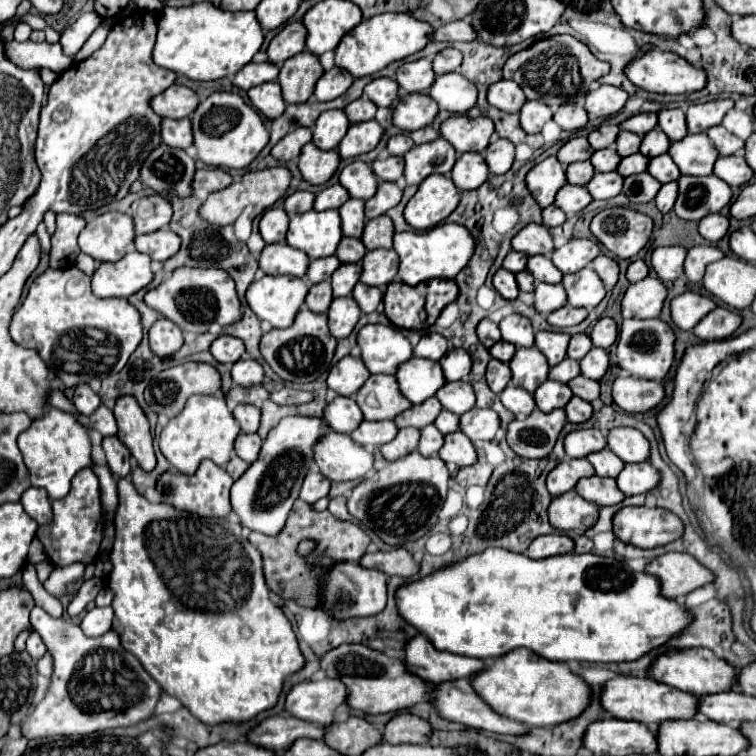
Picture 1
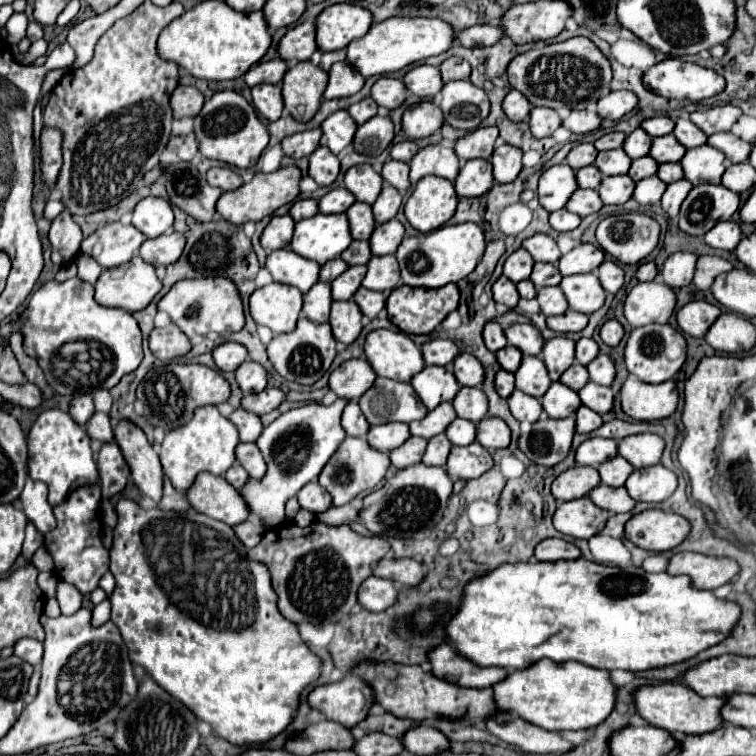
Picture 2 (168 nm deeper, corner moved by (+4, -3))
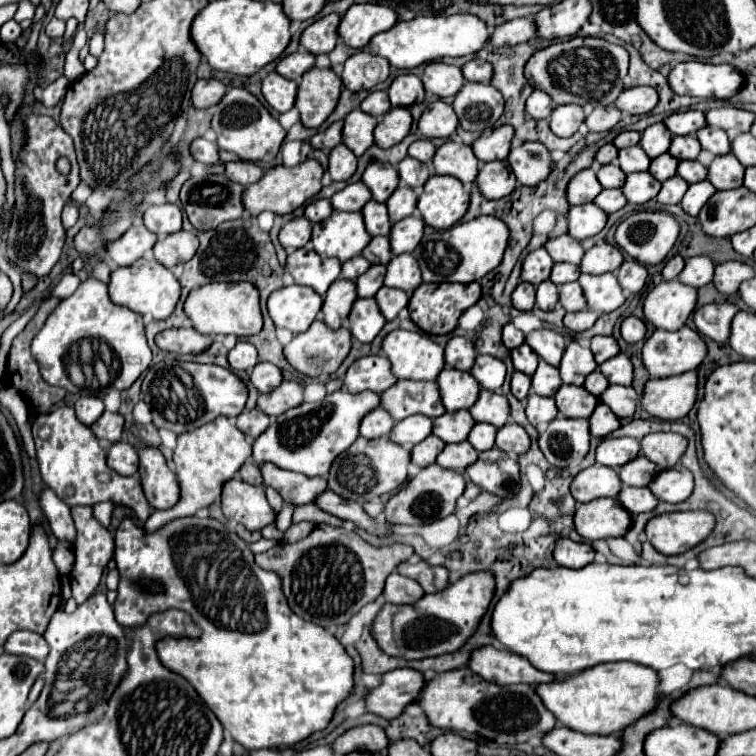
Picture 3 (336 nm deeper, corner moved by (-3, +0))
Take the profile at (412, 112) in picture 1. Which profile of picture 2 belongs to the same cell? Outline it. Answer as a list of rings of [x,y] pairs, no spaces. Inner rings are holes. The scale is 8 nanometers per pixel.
[[[424,100],[418,104],[406,106],[404,116],[402,116],[402,130],[406,138],[418,140],[436,132],[442,126],[442,122],[444,120],[442,120],[440,106],[430,100]]]

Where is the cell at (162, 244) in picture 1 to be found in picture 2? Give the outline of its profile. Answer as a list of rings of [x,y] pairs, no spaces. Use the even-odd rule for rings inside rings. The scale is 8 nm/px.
[[[170,232],[152,240],[144,240],[140,246],[140,258],[152,266],[168,266],[176,262],[184,250],[186,238],[182,234]]]

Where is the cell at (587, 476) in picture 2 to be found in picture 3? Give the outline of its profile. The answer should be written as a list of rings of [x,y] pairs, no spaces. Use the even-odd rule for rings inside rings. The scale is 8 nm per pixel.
[[[593,465],[581,471],[571,483],[571,495],[579,503],[589,503],[597,497],[617,497],[621,491],[621,479],[615,469]]]

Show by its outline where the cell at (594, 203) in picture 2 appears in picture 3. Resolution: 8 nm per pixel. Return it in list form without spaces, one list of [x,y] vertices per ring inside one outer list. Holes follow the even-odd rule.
[[[603,189],[597,195],[595,205],[599,205],[607,213],[615,213],[615,211],[619,211],[619,209],[623,209],[627,205],[627,199],[625,199],[621,189]]]

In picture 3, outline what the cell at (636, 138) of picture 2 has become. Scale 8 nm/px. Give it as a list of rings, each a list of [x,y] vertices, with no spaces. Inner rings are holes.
[[[655,123],[651,127],[647,127],[643,131],[643,137],[641,137],[641,147],[645,149],[645,153],[649,157],[657,157],[657,155],[663,155],[669,151],[669,143],[673,139],[673,133],[667,131],[665,123]]]

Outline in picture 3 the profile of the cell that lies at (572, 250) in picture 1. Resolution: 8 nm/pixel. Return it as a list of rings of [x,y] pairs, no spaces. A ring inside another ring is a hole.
[[[599,243],[593,249],[589,249],[583,257],[581,263],[581,271],[583,273],[609,273],[609,271],[617,271],[623,263],[623,253],[619,247],[609,245],[609,243]]]

